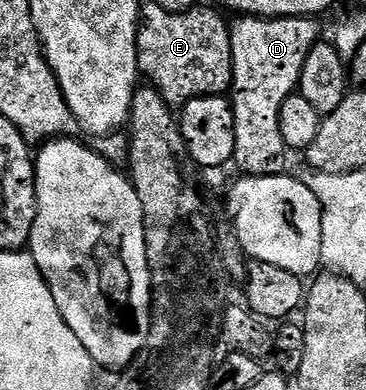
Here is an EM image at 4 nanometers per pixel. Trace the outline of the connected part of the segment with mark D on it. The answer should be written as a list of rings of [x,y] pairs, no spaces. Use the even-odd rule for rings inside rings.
[[[240,16],[236,18],[236,22],[233,21],[230,26],[231,30],[231,43],[232,43],[232,59],[233,59],[233,84],[231,88],[231,100],[232,107],[234,109],[234,127],[235,127],[235,143],[234,143],[234,164],[242,170],[242,174],[253,176],[273,176],[281,175],[286,172],[285,167],[285,153],[287,154],[287,146],[284,139],[281,137],[280,131],[280,115],[279,111],[281,105],[284,104],[287,97],[294,94],[300,86],[303,67],[305,67],[305,61],[313,46],[322,38],[321,27],[318,24],[319,21],[316,18],[308,16],[295,16],[293,18],[281,18],[281,19],[267,19],[263,16]]]

